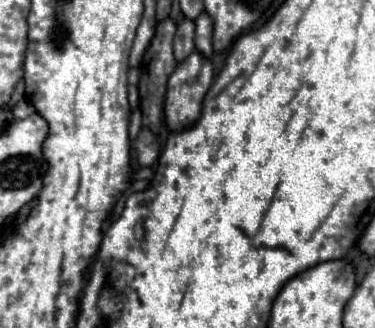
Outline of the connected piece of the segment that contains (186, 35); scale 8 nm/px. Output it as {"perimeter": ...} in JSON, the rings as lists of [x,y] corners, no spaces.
{"perimeter":[[[184,17],[180,21],[176,37],[174,37],[174,55],[178,61],[182,61],[192,51],[194,51],[194,21]]]}

